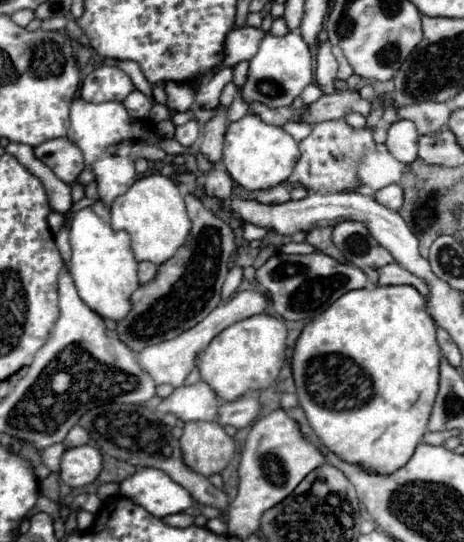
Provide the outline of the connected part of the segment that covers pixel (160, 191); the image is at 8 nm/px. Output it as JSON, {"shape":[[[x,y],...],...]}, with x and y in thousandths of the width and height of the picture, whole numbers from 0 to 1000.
{"shape":[[[319,323],[297,330],[267,360],[241,375],[241,423],[267,423],[284,437],[293,482],[328,482],[336,489],[362,482],[409,430],[409,404],[384,341],[353,323]]]}

